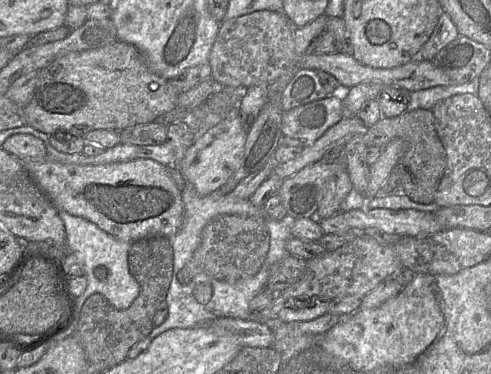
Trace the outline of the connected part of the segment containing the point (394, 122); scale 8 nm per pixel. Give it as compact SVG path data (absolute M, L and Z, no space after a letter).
M410 108L396 117L382 116L364 133L364 142L367 147L378 146L383 149L394 138L402 138L407 142L407 150L395 166L404 193L417 203L429 204L434 202L435 192L446 168L446 153L435 129L432 110Z

